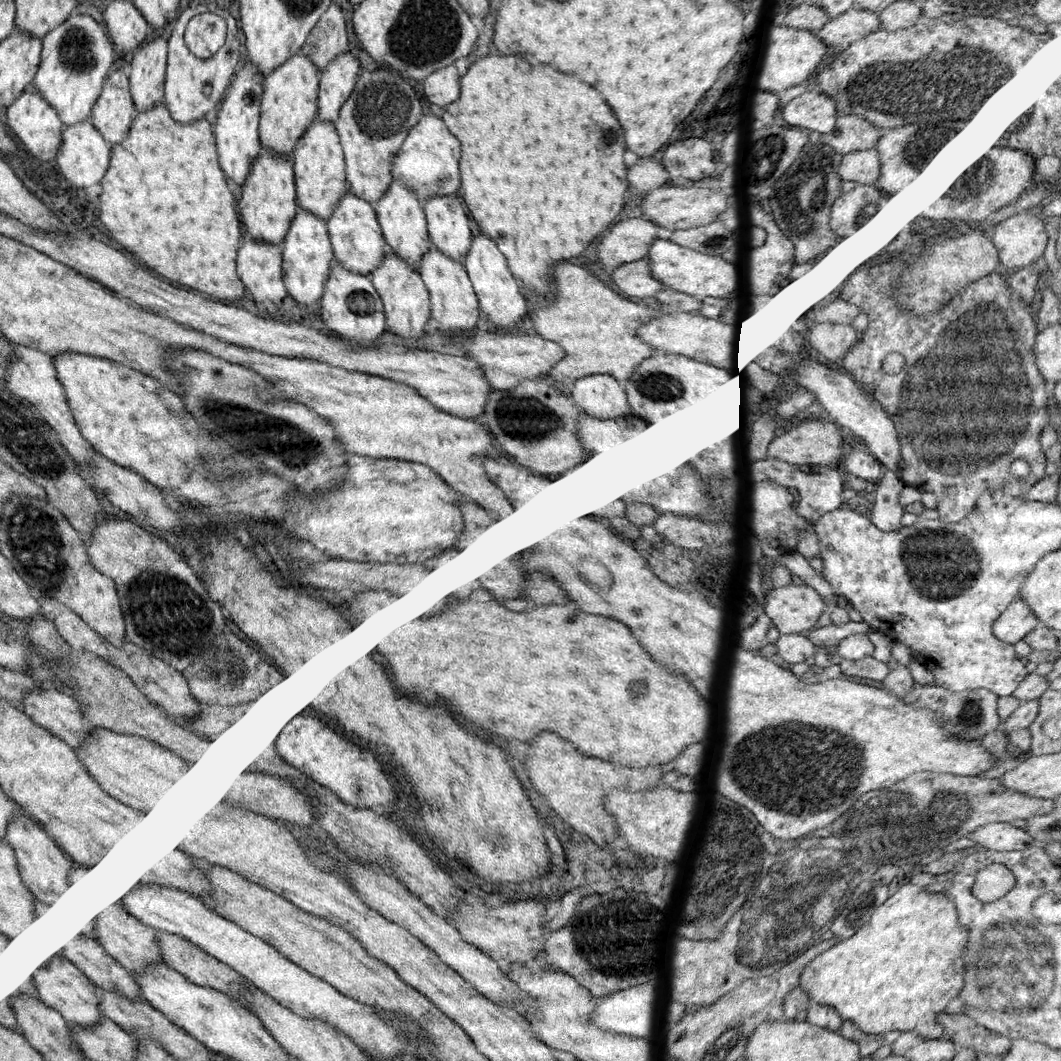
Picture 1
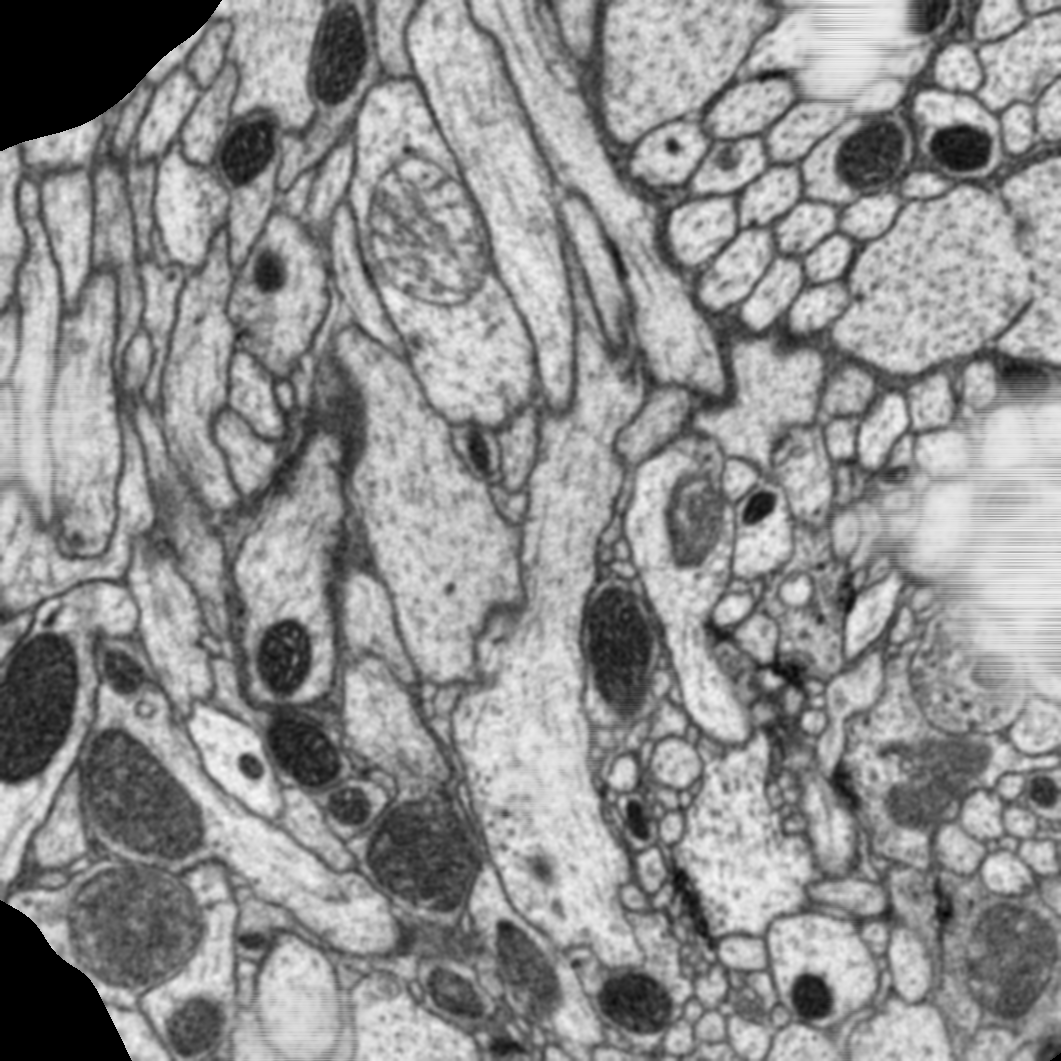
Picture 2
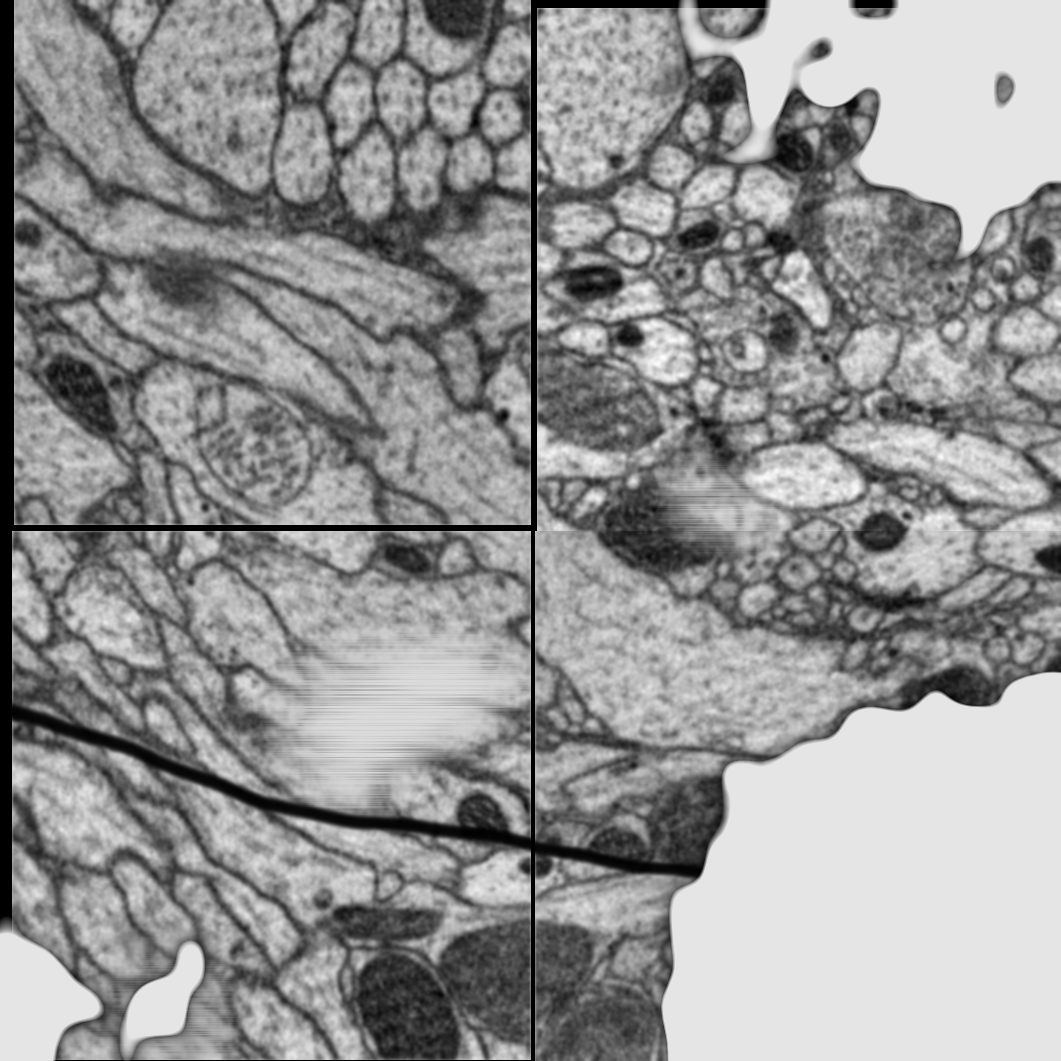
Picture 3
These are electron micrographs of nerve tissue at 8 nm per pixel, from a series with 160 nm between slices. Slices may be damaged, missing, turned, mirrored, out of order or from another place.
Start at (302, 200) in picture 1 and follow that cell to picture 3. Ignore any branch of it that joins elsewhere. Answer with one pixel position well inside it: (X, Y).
(379, 17)

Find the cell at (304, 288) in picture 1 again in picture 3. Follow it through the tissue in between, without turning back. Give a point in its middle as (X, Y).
(348, 104)

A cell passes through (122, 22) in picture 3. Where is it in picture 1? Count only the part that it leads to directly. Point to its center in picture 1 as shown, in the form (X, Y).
(84, 157)

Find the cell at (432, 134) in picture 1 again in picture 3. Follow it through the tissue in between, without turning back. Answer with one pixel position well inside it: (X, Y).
(514, 50)

